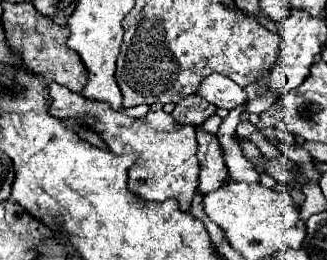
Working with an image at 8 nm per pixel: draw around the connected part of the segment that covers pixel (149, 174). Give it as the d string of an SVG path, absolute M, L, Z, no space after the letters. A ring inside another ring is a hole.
M49 82L49 92L51 92L49 112L55 118L63 120L67 116L77 116L93 132L101 136L101 140L109 146L111 152L129 154L133 159L133 165L128 171L128 187L131 192L135 192L145 200L155 202L175 198L179 202L181 212L187 212L191 208L195 186L199 182L199 160L195 156L197 140L193 126L179 126L173 120L173 116L163 110L147 112L145 118L133 120L131 116L125 116L121 110L113 110L105 102L85 100L85 96L75 94L55 82Z

